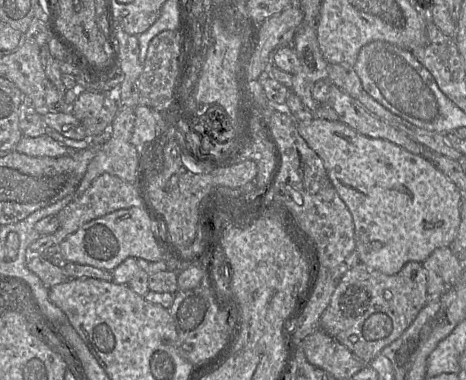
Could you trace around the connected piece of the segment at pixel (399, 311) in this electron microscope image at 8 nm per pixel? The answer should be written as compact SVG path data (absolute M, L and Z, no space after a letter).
M411 261L395 275L386 275L363 263L349 269L337 282L330 303L320 319L320 329L350 350L361 362L370 364L412 324L428 301L427 274L422 263Z

